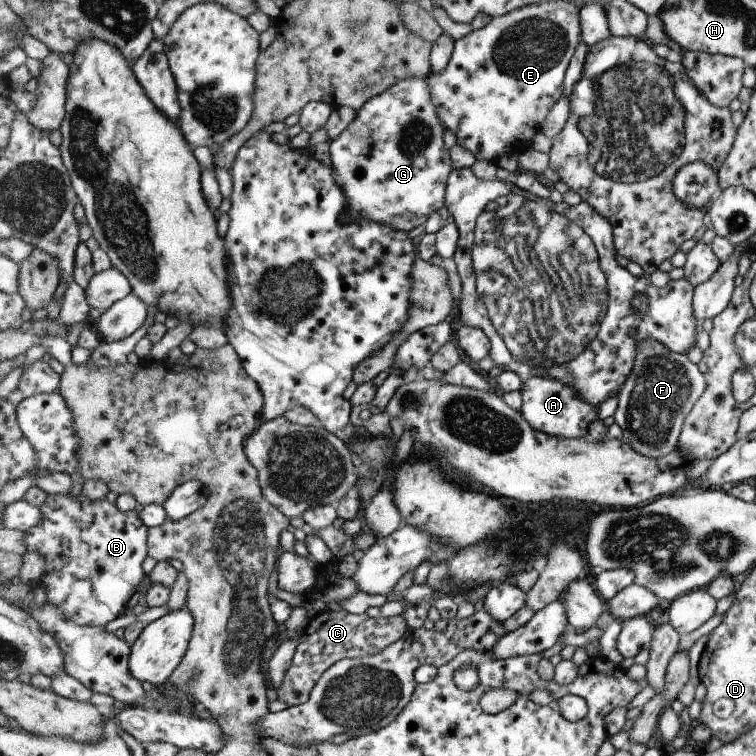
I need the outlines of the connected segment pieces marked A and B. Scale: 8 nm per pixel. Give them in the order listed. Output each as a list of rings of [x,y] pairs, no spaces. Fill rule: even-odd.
[[[529,378],[524,382],[520,392],[523,398],[520,412],[525,421],[529,422],[535,430],[543,431],[553,437],[563,439],[587,438],[589,437],[591,422],[599,420],[598,406],[585,402],[573,386],[560,382],[558,379]]]
[[[82,494],[78,498],[72,498],[72,495],[60,495],[60,496],[48,496],[48,501],[41,507],[43,512],[43,522],[40,526],[29,530],[26,534],[29,551],[38,551],[42,556],[45,556],[47,560],[47,571],[42,577],[41,584],[44,584],[45,592],[47,594],[47,602],[57,606],[69,619],[73,619],[77,623],[83,625],[105,627],[112,620],[117,617],[121,617],[125,614],[127,602],[129,598],[139,590],[139,585],[143,582],[143,578],[146,577],[143,574],[143,562],[149,555],[148,548],[148,528],[143,524],[143,520],[135,514],[135,512],[125,513],[120,510],[117,503],[111,504],[109,500],[104,499],[103,501],[93,501],[86,498],[86,495]]]

